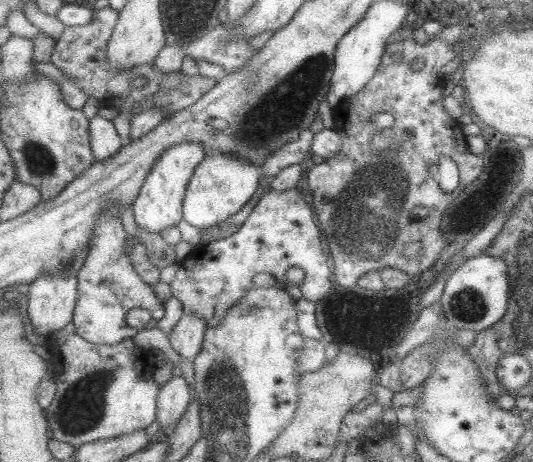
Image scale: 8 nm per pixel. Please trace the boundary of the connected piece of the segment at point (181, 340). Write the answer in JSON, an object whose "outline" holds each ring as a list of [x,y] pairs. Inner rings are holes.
{"outline":[[[184,313],[170,335],[171,343],[180,355],[195,362],[205,348],[209,328],[208,319],[196,313]]]}

